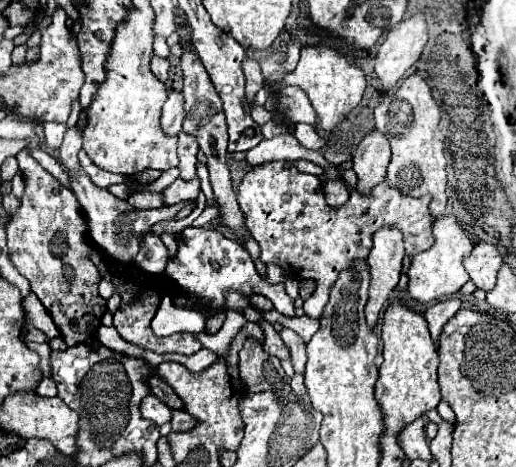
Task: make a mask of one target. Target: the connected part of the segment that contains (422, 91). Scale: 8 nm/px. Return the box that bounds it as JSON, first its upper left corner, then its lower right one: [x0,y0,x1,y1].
[374,75,446,219]

